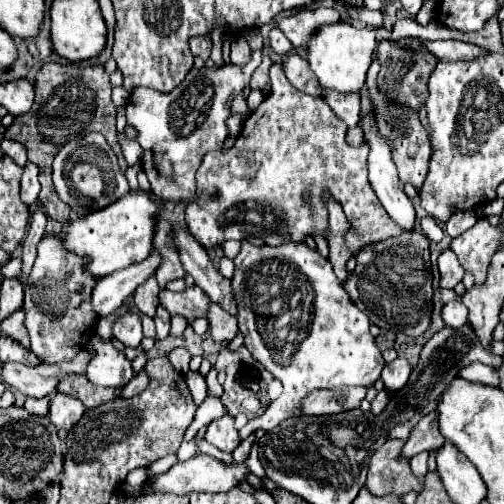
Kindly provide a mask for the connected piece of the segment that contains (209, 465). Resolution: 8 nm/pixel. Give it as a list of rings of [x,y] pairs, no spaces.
[[[196,454],[186,462],[176,462],[168,472],[158,474],[148,478],[142,486],[140,486],[140,496],[148,496],[152,492],[172,492],[172,494],[190,494],[190,492],[218,492],[218,490],[230,490],[232,486],[236,486],[238,480],[244,480],[248,468],[246,464],[224,464],[208,454]]]

